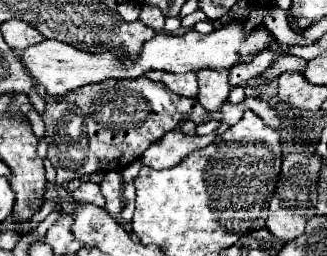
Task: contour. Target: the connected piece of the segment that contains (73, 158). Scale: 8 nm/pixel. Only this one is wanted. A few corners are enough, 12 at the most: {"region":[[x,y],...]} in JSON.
{"region":[[106,79],[48,103],[56,185],[122,171],[180,121],[236,125],[266,101],[216,113],[162,83]]}

